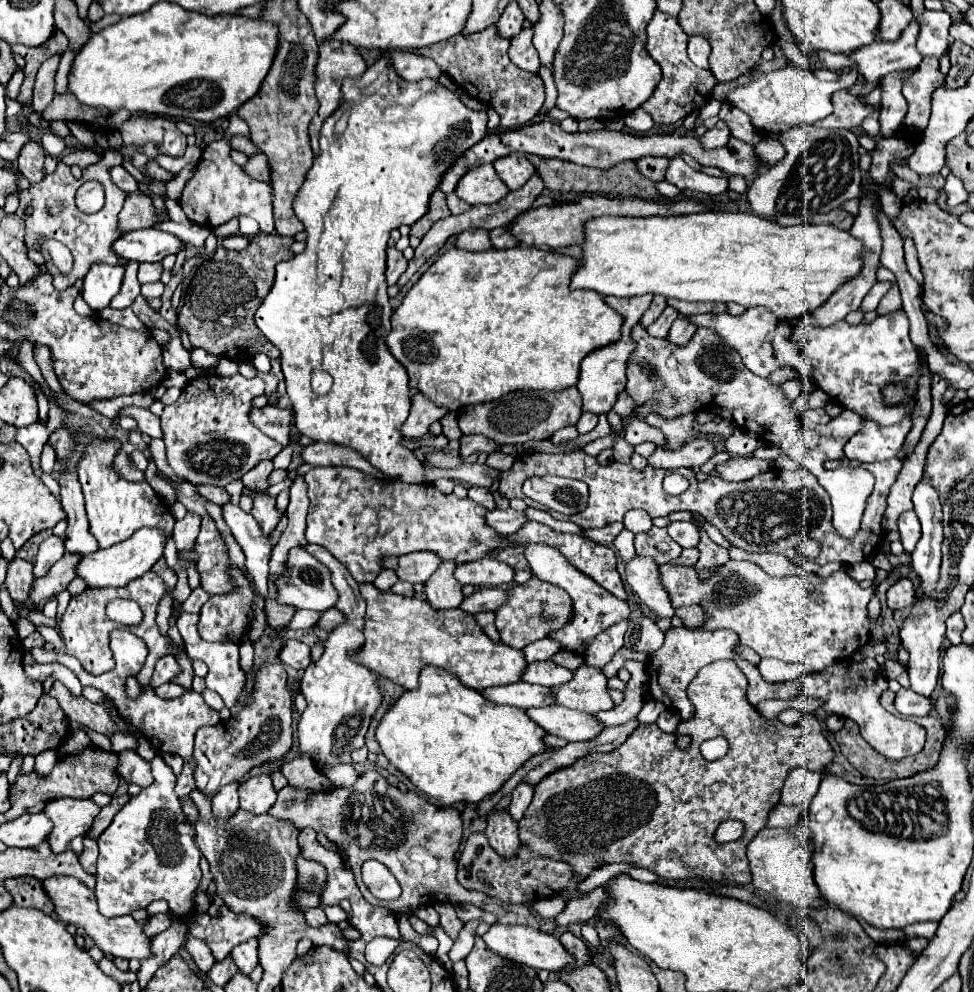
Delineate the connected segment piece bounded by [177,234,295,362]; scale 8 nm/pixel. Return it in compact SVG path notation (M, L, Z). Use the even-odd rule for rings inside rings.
M257 234L249 238L249 242L249 248L241 252L219 246L215 256L197 268L185 294L183 306L177 314L177 326L187 332L193 346L207 350L213 356L225 356L235 362L251 362L257 352L263 352L275 360L279 358L279 350L269 340L265 340L265 336L261 336L253 322L253 314L273 286L275 266L295 256L291 252L295 238L279 234ZM233 312L237 312L245 324L235 326Z

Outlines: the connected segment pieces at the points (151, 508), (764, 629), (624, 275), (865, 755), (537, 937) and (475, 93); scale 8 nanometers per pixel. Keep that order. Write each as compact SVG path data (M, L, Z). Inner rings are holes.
M117 440L93 442L87 446L83 460L79 462L79 482L85 496L85 510L91 524L91 534L97 538L99 548L109 548L127 540L139 528L161 528L165 536L173 534L173 514L167 502L155 494L147 482L127 482L113 468L113 458L119 450Z
M729 560L727 564L715 568L709 578L701 580L695 566L677 566L677 564L665 564L661 568L661 580L665 588L669 588L669 594L673 596L673 606L693 606L701 604L705 610L705 620L695 630L715 632L721 628L733 630L739 634L741 644L751 646L761 658L771 656L785 660L789 664L807 664L813 670L825 670L827 666L833 666L837 660L845 662L855 654L859 648L863 648L869 642L869 612L867 604L873 596L871 588L861 588L859 582L855 582L845 572L835 572L833 576L825 579L820 585L809 584L807 576L789 576L789 578L777 578L767 574L761 566L755 562L737 562ZM816 597L822 599L821 604L816 603Z
M699 212L681 216L599 216L583 226L585 244L571 290L595 290L603 296L661 294L687 302L737 302L745 308L765 306L779 320L801 318L817 310L845 280L861 270L861 242L835 226L779 226L767 218L745 212Z
M925 716L925 718L913 718L917 724L921 722L921 726L927 730L927 742L925 742L925 748L921 754L917 756L911 756L909 760L885 760L879 752L875 752L873 748L869 748L869 744L863 740L863 736L859 734L859 728L853 720L845 720L845 726L843 730L839 730L835 734L835 740L841 748L841 754L851 762L851 766L855 770L859 770L863 776L867 778L875 778L875 780L883 780L883 782L889 782L889 780L895 780L895 778L909 778L909 776L915 776L917 772L933 766L937 762L937 756L941 752L941 740L945 738L945 728L943 728L943 722L937 718L937 716Z
M493 924L487 934L483 934L483 940L489 950L493 950L497 956L503 956L507 960L527 964L535 970L547 970L547 972L557 972L561 968L569 968L573 962L573 956L565 952L563 944L541 930L535 930L531 926L505 926L505 924Z
M489 26L473 36L465 38L457 34L449 40L421 48L417 52L433 58L441 66L441 70L449 74L469 96L473 96L479 102L491 104L501 114L503 128L519 128L529 120L533 120L543 108L545 88L543 88L543 80L537 74L529 74L511 64L507 48L509 48L509 40L501 38L495 26Z

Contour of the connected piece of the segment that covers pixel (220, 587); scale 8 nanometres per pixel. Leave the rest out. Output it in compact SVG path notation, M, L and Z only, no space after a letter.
M203 518L195 548L199 556L197 572L201 576L201 588L209 594L225 592L225 560L229 560L227 546L211 518Z

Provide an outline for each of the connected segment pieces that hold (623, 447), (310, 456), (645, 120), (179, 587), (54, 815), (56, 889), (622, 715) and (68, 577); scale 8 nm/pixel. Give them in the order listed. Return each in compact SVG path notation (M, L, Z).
M611 432L611 436L615 436L615 446L613 446L613 458L617 462L629 462L631 454L633 454L633 446L623 438L623 434L619 432Z
M313 442L313 444L303 448L301 458L303 458L305 464L313 464L313 466L349 466L349 468L357 468L365 474L373 474L373 476L381 478L381 474L359 452L355 452L353 448L347 448L347 446Z
M643 108L629 112L623 120L625 120L625 126L631 128L633 132L649 132L653 128L653 118Z
M176 564L174 571L178 579L173 592L173 600L183 603L191 593L191 588L188 585L187 572L181 564Z
M49 800L43 810L53 822L53 830L47 836L47 842L55 854L69 850L69 842L75 836L85 836L91 828L93 818L99 814L99 806L91 800Z
M51 876L43 882L43 888L55 906L57 918L65 924L75 924L77 928L83 928L87 932L87 936L93 938L95 944L107 956L143 960L151 954L151 940L143 934L141 924L137 924L131 916L115 916L115 918L101 916L101 912L97 910L97 898L95 898L93 890L87 888L85 884L81 884L81 880L77 880L73 876Z
M627 682L627 690L625 690L625 700L607 710L607 712L599 712L595 714L595 718L603 724L603 726L621 726L629 720L635 720L635 716L639 714L639 700L633 700L633 682Z
M67 552L57 564L53 564L53 568L45 576L35 578L33 588L29 592L31 602L35 606L39 606L39 602L61 594L67 588L67 584L75 578L73 576L73 564L77 564L77 554Z

